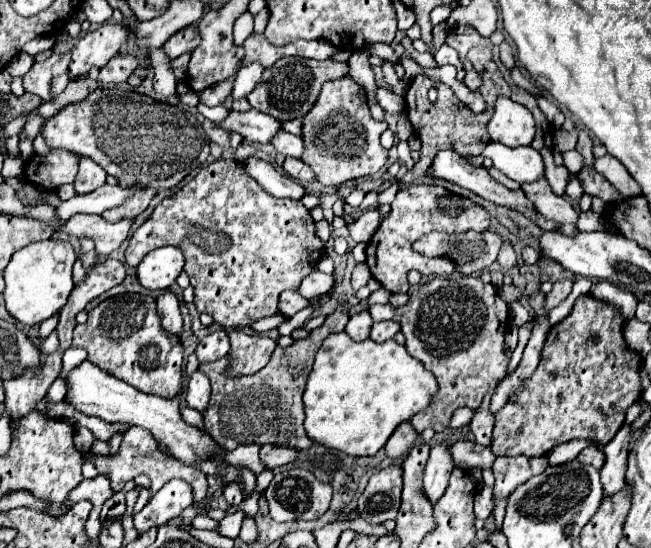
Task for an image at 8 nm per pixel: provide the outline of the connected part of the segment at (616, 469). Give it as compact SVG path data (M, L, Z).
M624 424L618 434L614 436L614 440L608 444L608 448L604 448L606 454L606 462L600 470L600 480L604 486L606 494L614 494L620 492L624 488L624 474L626 474L626 462L628 462L628 446L630 446L630 438L632 438L632 426Z

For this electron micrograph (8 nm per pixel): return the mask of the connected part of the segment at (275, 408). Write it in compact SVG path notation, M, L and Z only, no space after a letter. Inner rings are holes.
M336 310L328 314L324 324L312 330L308 338L294 340L294 344L290 344L288 348L278 346L270 362L254 376L228 376L224 372L224 368L228 368L228 356L216 362L200 364L200 372L204 372L212 384L212 396L203 414L208 434L228 450L234 450L240 444L276 444L298 450L310 448L314 440L310 440L308 434L304 432L304 406L302 406L306 380L322 342L330 334L344 332L346 324L348 324L346 312Z

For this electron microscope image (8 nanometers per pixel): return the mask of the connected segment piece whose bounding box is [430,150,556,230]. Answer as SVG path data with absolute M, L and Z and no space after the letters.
M440 150L440 152L436 154L432 166L430 166L430 172L432 172L434 176L438 176L438 178L446 178L446 180L450 180L450 182L456 182L458 186L464 186L464 188L472 190L472 192L480 194L482 198L486 198L486 200L490 200L490 202L496 202L496 204L502 204L502 206L506 206L506 208L512 208L512 210L522 212L524 216L532 218L542 230L554 230L554 228L556 228L554 222L546 220L544 216L540 216L540 214L534 210L532 202L524 196L522 190L516 190L516 192L508 190L506 186L502 186L502 184L498 184L496 180L492 180L484 168L474 168L472 164L468 164L468 162L466 162L460 154L456 154L454 150Z

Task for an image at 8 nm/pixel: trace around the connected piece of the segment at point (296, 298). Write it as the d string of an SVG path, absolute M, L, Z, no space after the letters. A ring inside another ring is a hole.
M288 290L288 292L282 292L280 294L280 304L278 304L278 310L286 316L294 316L298 310L306 308L310 302L316 302L316 300L306 300L302 298L296 290Z

